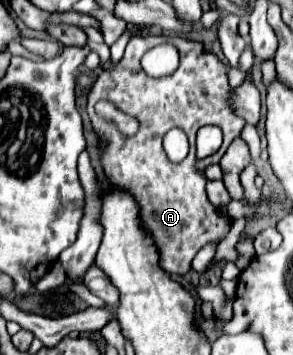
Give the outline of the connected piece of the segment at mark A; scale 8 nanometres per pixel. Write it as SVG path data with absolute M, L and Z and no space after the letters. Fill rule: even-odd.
M146 34L130 38L122 60L114 66L114 70L102 72L88 92L88 116L98 136L98 142L102 144L100 148L102 172L106 174L106 180L112 186L134 196L140 210L140 218L144 218L142 226L152 234L152 240L158 242L156 248L160 254L160 266L170 274L180 274L180 276L186 274L190 270L190 262L196 256L196 252L206 242L220 242L230 228L230 220L218 216L216 208L210 204L206 196L206 176L204 176L204 168L208 164L219 163L226 148L234 138L240 136L246 124L230 108L228 98L232 98L232 86L228 84L226 72L228 66L222 64L214 52L204 50L202 42L188 40L176 34ZM164 42L170 42L178 48L180 66L170 76L148 78L142 72L140 58L150 48ZM98 100L108 100L118 110L134 116L140 124L138 132L126 138L116 130L114 124L98 118L94 112ZM204 124L222 128L224 142L218 152L210 154L204 160L196 160L194 154L196 132ZM174 126L182 128L190 142L188 156L178 164L170 162L162 148L164 134Z

